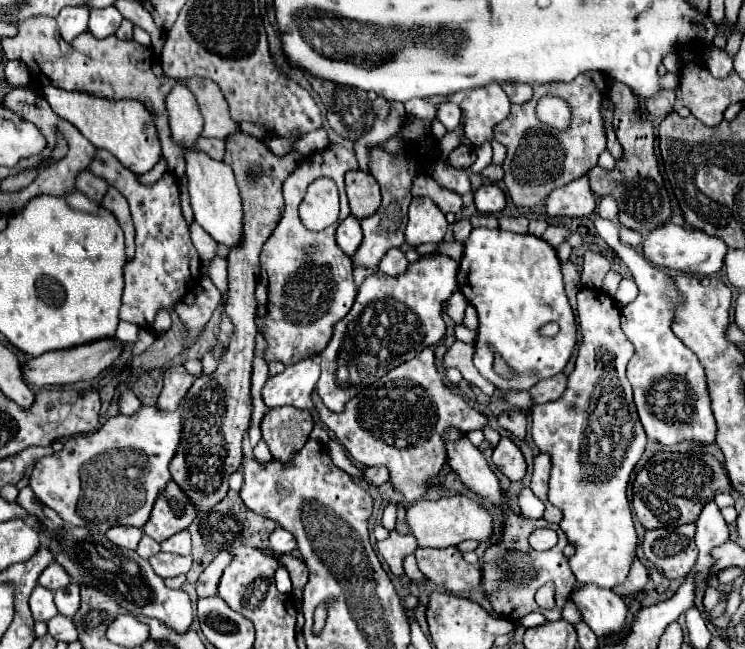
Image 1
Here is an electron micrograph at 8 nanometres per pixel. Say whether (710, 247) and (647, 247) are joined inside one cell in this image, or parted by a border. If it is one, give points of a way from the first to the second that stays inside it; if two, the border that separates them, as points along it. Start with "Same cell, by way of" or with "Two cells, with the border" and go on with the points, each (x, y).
Same cell, by way of (679, 243)

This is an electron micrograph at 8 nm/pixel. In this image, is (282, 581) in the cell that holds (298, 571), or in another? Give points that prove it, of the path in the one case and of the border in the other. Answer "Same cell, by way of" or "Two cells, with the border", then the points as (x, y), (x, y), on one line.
Two cells, with the border (281, 565), (284, 568), (286, 568), (286, 570), (289, 572), (289, 577), (293, 588)

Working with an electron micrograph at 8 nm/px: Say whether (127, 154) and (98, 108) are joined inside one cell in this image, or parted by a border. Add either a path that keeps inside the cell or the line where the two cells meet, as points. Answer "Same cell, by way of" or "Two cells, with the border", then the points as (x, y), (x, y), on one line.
Same cell, by way of (115, 129)

